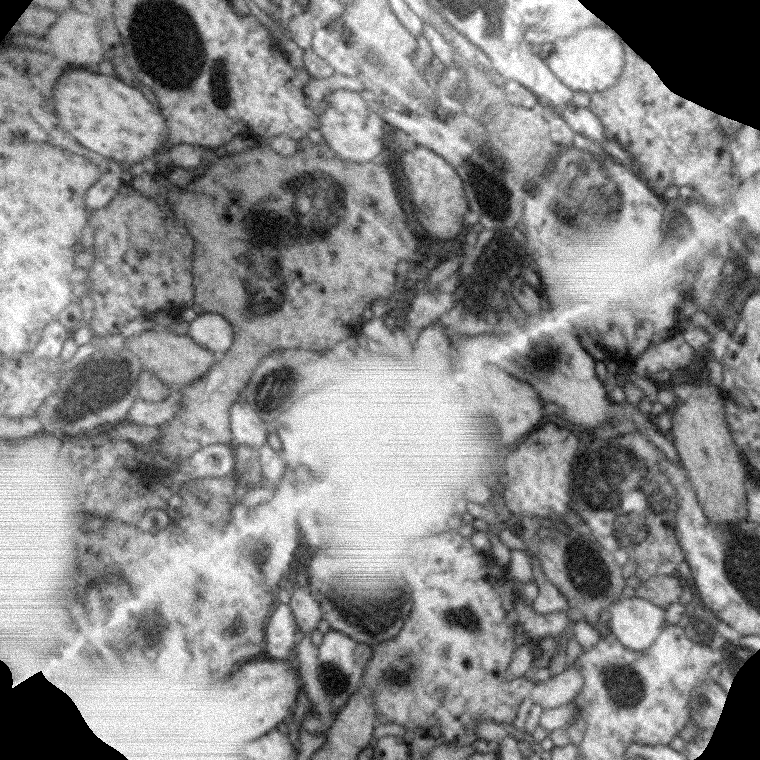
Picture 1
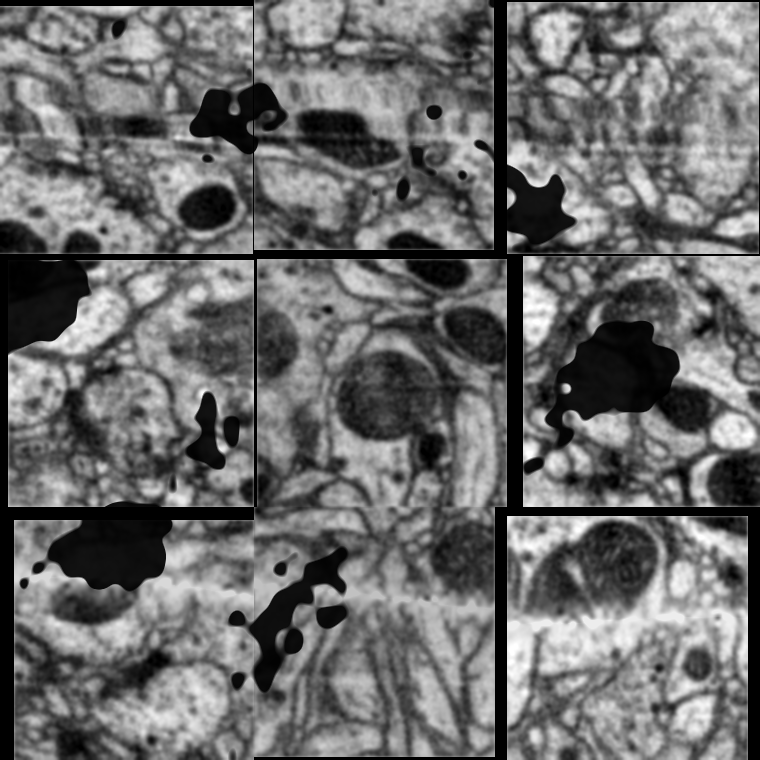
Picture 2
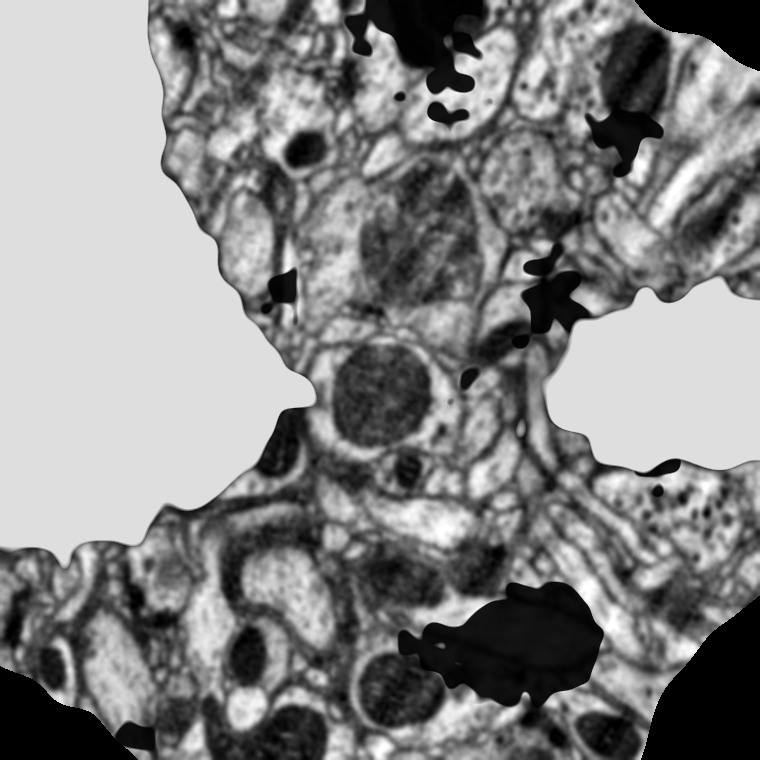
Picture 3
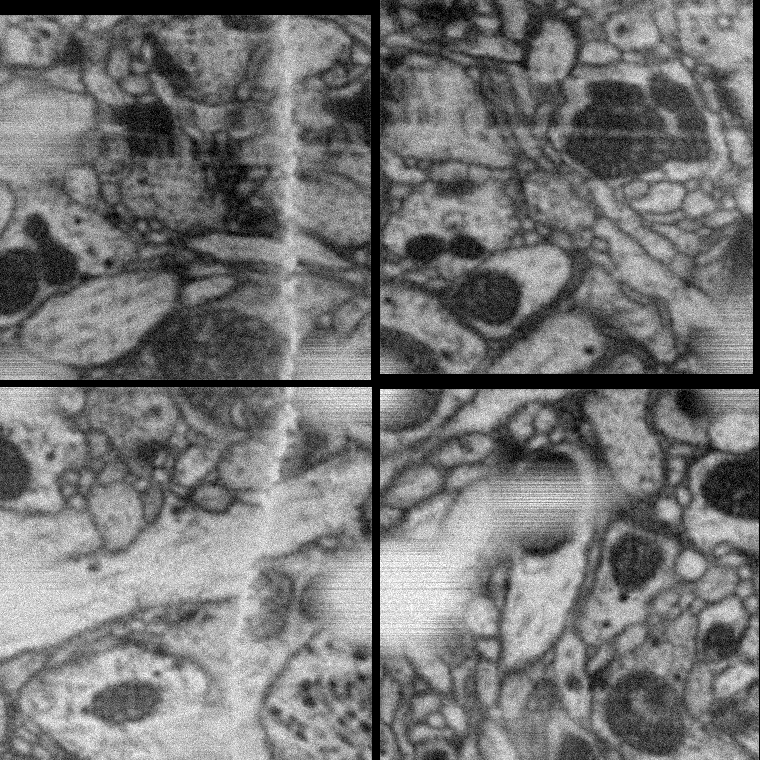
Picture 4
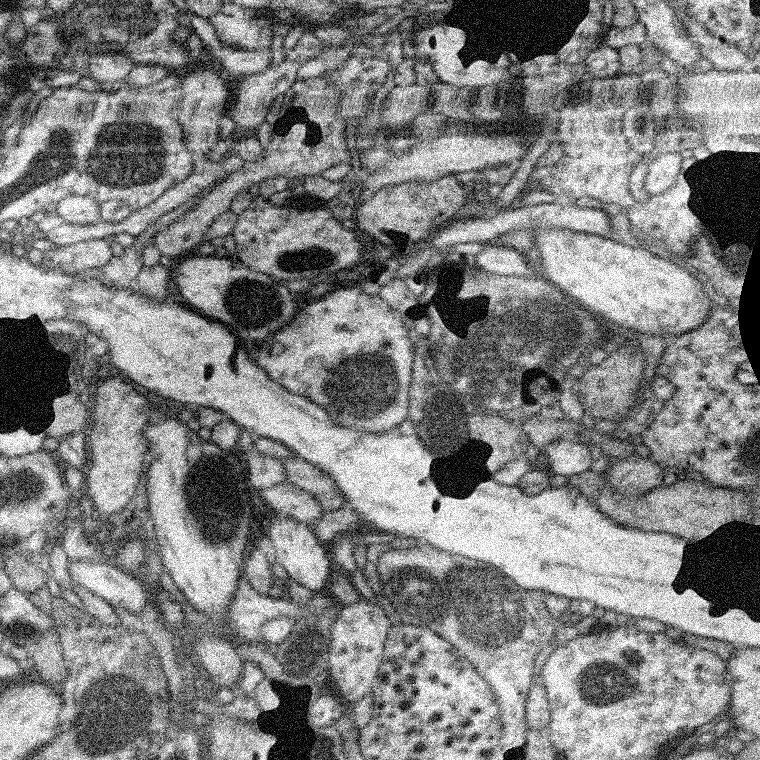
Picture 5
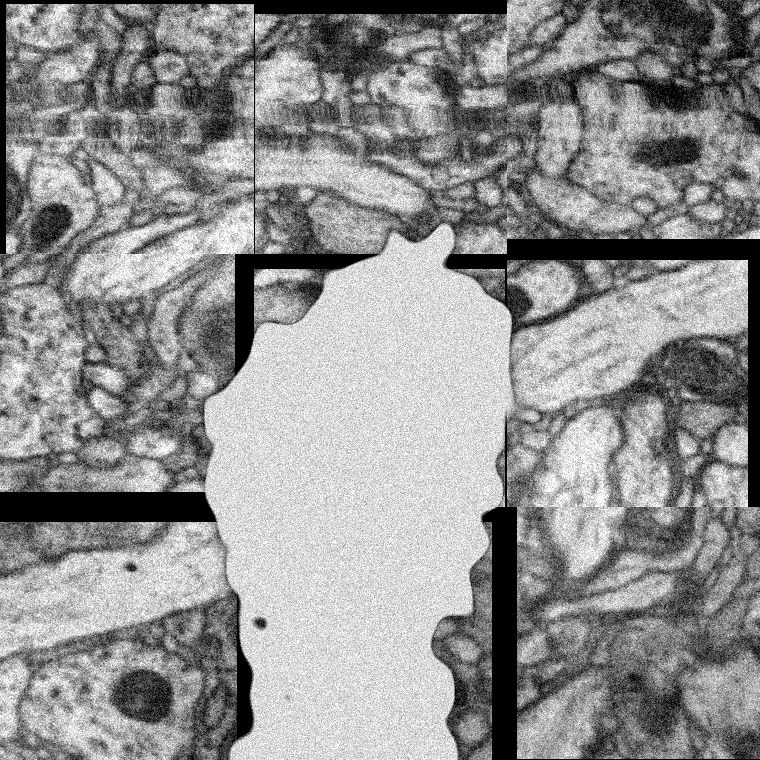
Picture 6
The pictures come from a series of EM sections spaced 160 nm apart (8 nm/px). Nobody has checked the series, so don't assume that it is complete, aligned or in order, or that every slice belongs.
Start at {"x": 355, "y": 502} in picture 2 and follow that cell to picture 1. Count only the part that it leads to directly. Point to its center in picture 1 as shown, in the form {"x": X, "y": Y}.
{"x": 247, "y": 427}

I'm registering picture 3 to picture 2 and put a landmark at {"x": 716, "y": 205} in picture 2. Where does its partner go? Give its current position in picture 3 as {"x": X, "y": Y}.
{"x": 53, "y": 590}

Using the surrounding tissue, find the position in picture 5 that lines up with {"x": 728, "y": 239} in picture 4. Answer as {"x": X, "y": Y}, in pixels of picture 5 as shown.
{"x": 25, "y": 254}

